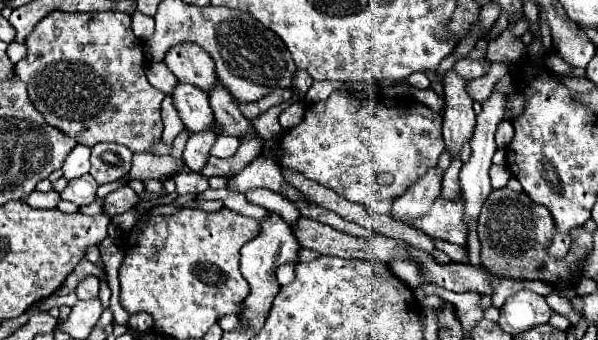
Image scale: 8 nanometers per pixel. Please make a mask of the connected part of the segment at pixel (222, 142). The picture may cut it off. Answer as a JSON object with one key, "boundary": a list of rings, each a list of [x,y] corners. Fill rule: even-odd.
{"boundary":[[[221,135],[215,139],[213,147],[211,147],[211,155],[213,157],[219,157],[219,159],[230,158],[237,153],[237,147],[239,147],[239,139],[237,137],[227,137],[227,135]]]}

